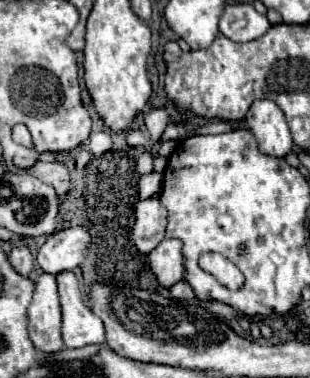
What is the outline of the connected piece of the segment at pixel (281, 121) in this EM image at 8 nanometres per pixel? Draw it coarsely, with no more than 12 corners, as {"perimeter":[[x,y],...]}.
{"perimeter":[[254,100],[246,128],[264,154],[278,158],[294,150],[282,108]]}

